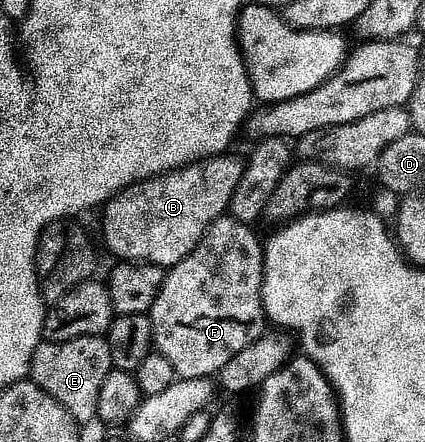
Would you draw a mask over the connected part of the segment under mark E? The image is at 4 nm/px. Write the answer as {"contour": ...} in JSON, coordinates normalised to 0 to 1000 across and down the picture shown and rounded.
{"contour":[[[228,758],[148,776],[92,776],[71,819],[68,855],[127,900],[174,946],[176,957],[200,962],[228,943],[231,921],[235,930],[242,919],[245,862],[261,857],[268,837],[259,769]]]}

